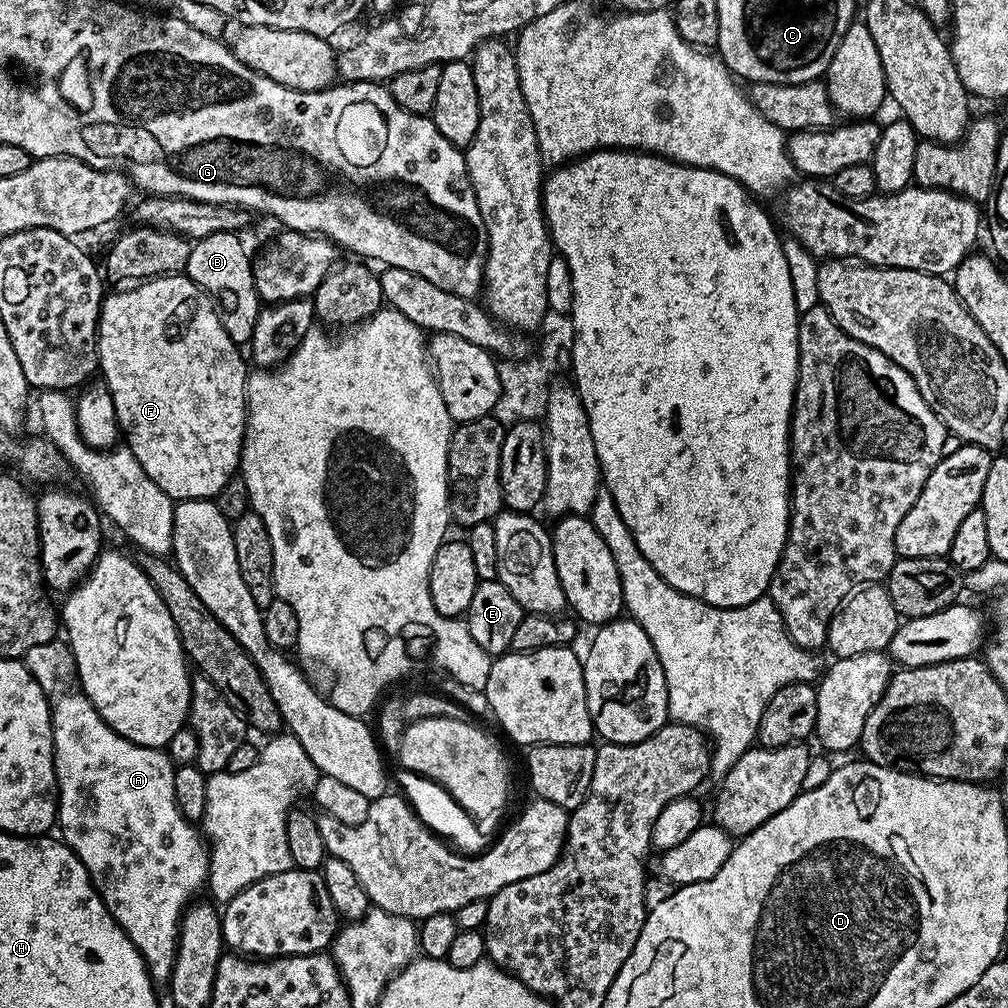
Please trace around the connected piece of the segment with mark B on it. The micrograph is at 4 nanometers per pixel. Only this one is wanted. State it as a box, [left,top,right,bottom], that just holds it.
[186,232,262,346]

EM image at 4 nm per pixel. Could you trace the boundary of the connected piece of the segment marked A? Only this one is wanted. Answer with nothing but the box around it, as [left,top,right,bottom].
[51,691,209,981]

